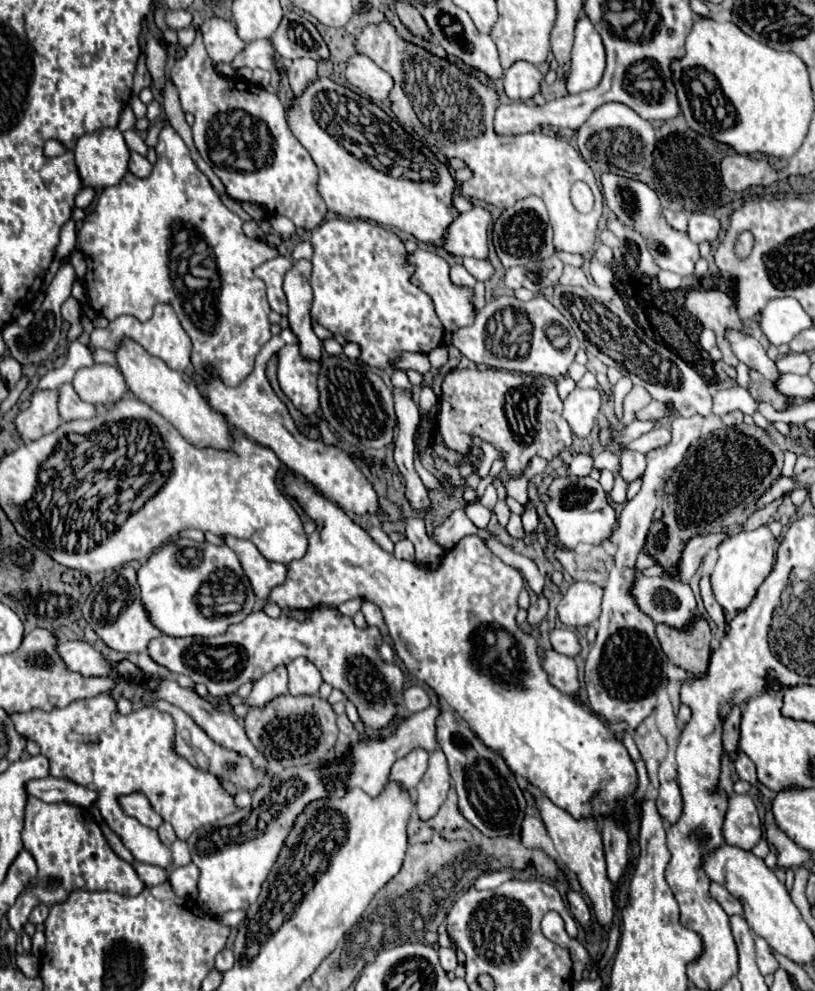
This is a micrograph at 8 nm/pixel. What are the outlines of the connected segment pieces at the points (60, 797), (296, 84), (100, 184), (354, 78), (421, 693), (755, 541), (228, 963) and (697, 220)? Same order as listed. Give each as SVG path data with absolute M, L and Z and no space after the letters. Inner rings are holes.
M55 776L28 782L26 791L31 796L41 798L43 802L67 802L67 804L75 804L75 806L91 806L97 798L95 792L91 792L71 780L55 778Z
M313 58L291 60L287 78L289 78L289 88L293 90L293 94L295 96L301 94L301 90L317 78L317 60L313 60Z
M103 128L93 134L85 134L83 138L77 140L77 146L75 146L75 164L81 176L83 188L101 190L107 186L115 186L129 170L127 158L129 158L129 148L123 140L123 134L117 128Z
M363 54L349 58L345 68L345 78L349 84L353 84L357 90L367 94L375 102L387 100L387 94L393 86L391 76Z
M419 686L407 688L407 690L403 692L403 698L405 698L405 708L407 708L409 712L421 712L421 710L425 710L425 708L431 704L427 692L425 692L423 688L419 688Z
M767 526L755 528L751 532L745 530L737 532L719 544L719 558L711 574L711 586L717 602L723 606L727 614L741 612L751 604L753 596L757 594L757 588L773 570L773 562L775 562L773 546L775 546L775 538L767 530Z
M225 948L225 950L221 950L221 952L217 954L217 958L215 958L215 970L219 970L219 972L223 974L223 972L227 972L229 968L233 968L233 962L235 962L233 952L231 952L229 948Z
M693 214L689 218L687 234L695 244L713 242L719 236L719 222L709 214Z

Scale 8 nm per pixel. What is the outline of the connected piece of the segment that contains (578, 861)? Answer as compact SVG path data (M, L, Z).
M527 784L525 790L533 796L537 808L539 808L539 816L541 816L541 820L543 820L543 824L545 824L545 828L547 828L553 844L555 844L559 860L571 872L575 872L579 884L589 894L597 922L603 924L605 928L609 928L611 918L613 918L613 900L611 900L613 884L605 876L605 852L603 852L599 826L593 824L593 820L573 820L573 816L569 816L569 812L565 812L563 808L557 808L551 800L545 800L545 796L537 796L537 788L533 788L533 784Z

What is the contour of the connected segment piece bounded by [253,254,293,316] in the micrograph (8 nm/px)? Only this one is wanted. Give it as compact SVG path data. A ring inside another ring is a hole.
M275 256L273 260L267 260L265 264L257 266L253 272L257 278L261 278L267 286L267 300L269 306L279 312L281 316L287 314L287 302L285 302L285 294L283 294L283 276L285 272L293 266L291 258L287 256Z

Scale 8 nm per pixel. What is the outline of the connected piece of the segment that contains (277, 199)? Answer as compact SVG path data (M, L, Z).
M197 28L195 42L187 48L187 54L175 62L169 78L179 90L183 110L195 114L193 140L195 140L195 146L201 158L213 168L213 172L223 182L227 194L233 200L259 204L265 210L269 210L269 214L287 216L295 226L301 226L309 232L323 224L327 216L327 208L315 188L317 166L311 160L309 152L303 148L303 144L291 134L287 120L285 120L285 106L281 104L277 94L271 94L265 88L257 88L255 84L241 80L237 76L235 78L221 76L205 52L199 28Z

